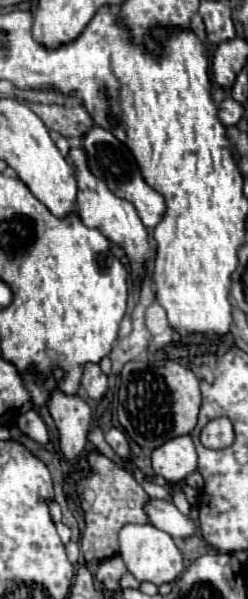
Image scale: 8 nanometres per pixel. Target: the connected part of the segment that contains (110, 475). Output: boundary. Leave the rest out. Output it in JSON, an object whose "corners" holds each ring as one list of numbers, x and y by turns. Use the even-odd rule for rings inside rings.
{"corners":[[98,450,88,452,90,474,76,482,76,492,80,498,80,508,84,512,84,530,80,540,80,550,86,558,86,564,96,568,100,562,118,554,118,532,128,522,148,522,148,514,144,506,150,502,150,496,136,482,134,474],[88,494,88,496,86,496]]}

